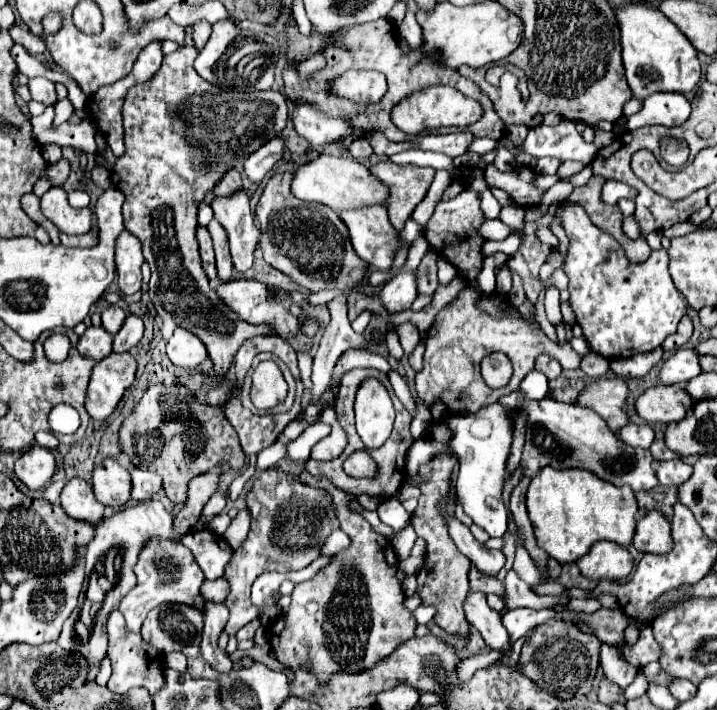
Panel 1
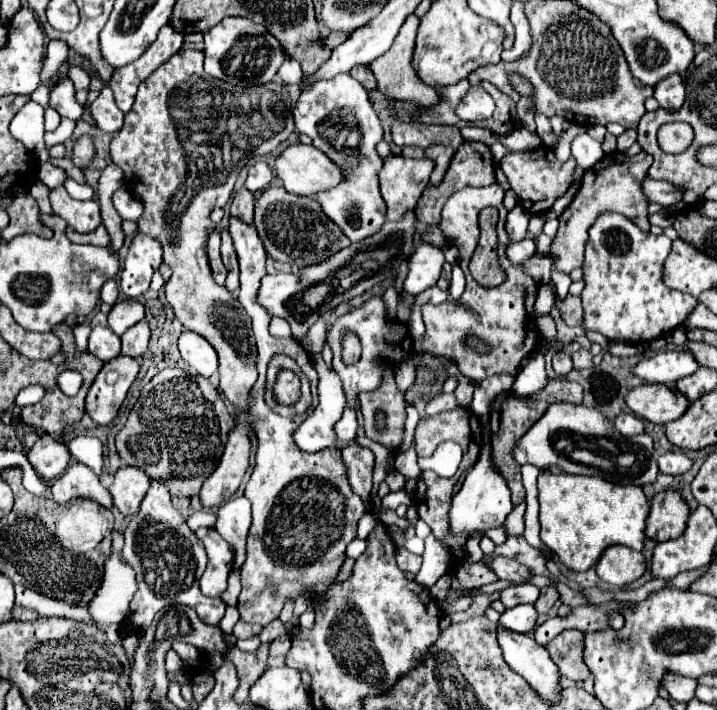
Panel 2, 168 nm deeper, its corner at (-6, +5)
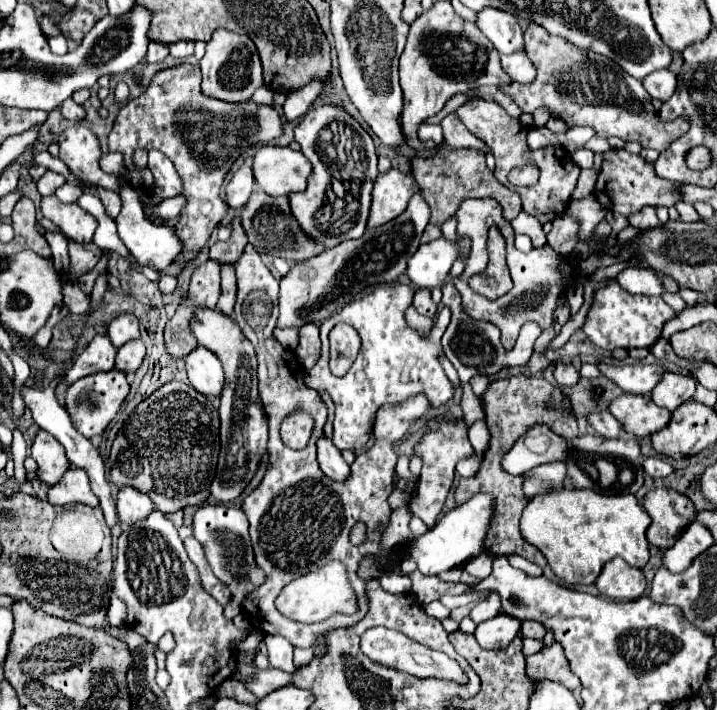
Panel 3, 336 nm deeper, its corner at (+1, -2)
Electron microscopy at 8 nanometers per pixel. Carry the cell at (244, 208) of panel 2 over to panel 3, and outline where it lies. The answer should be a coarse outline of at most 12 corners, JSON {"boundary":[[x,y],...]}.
{"boundary":[[235,218],[231,238],[211,246],[211,260],[235,264],[247,246],[241,220]]}

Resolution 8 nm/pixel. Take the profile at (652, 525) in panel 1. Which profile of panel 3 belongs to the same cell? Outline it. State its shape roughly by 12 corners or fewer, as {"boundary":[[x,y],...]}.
{"boundary":[[673,488],[647,492],[647,540],[671,548],[695,520],[693,502]]}

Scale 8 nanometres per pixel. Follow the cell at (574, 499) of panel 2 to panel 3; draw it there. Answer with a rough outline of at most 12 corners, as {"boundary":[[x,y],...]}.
{"boundary":[[633,494],[535,496],[519,530],[567,584],[649,560]]}

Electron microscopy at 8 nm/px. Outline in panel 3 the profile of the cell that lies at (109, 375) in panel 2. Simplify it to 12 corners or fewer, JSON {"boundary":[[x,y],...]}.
{"boundary":[[113,368],[83,376],[65,392],[75,428],[103,434],[129,382]]}

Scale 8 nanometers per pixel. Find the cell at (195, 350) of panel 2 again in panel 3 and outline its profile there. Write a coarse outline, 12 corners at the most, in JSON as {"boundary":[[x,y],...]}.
{"boundary":[[199,346],[187,356],[187,376],[205,396],[221,394],[219,358]]}

